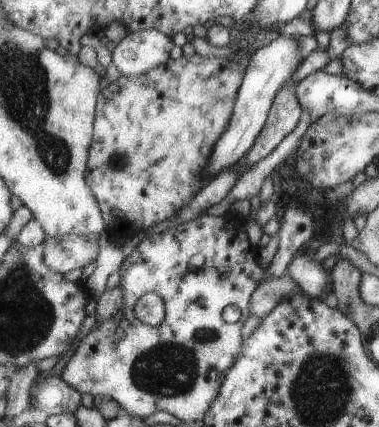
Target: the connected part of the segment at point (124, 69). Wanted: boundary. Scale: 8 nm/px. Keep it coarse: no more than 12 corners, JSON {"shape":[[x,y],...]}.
{"shape":[[127,31],[113,51],[121,75],[136,78],[170,59],[172,37]]}

